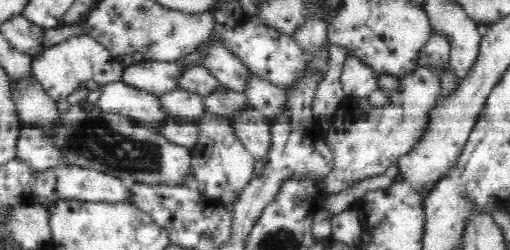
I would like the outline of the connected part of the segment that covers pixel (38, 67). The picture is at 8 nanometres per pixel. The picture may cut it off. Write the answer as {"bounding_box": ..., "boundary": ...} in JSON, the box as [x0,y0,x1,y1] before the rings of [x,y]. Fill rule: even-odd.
{"bounding_box":[32,36,126,103],"boundary":[[[78,36],[70,42],[49,47],[46,52],[32,60],[34,77],[45,93],[57,103],[68,102],[81,88],[95,87],[101,90],[111,84],[122,82],[126,67],[111,52],[89,36]]]}

